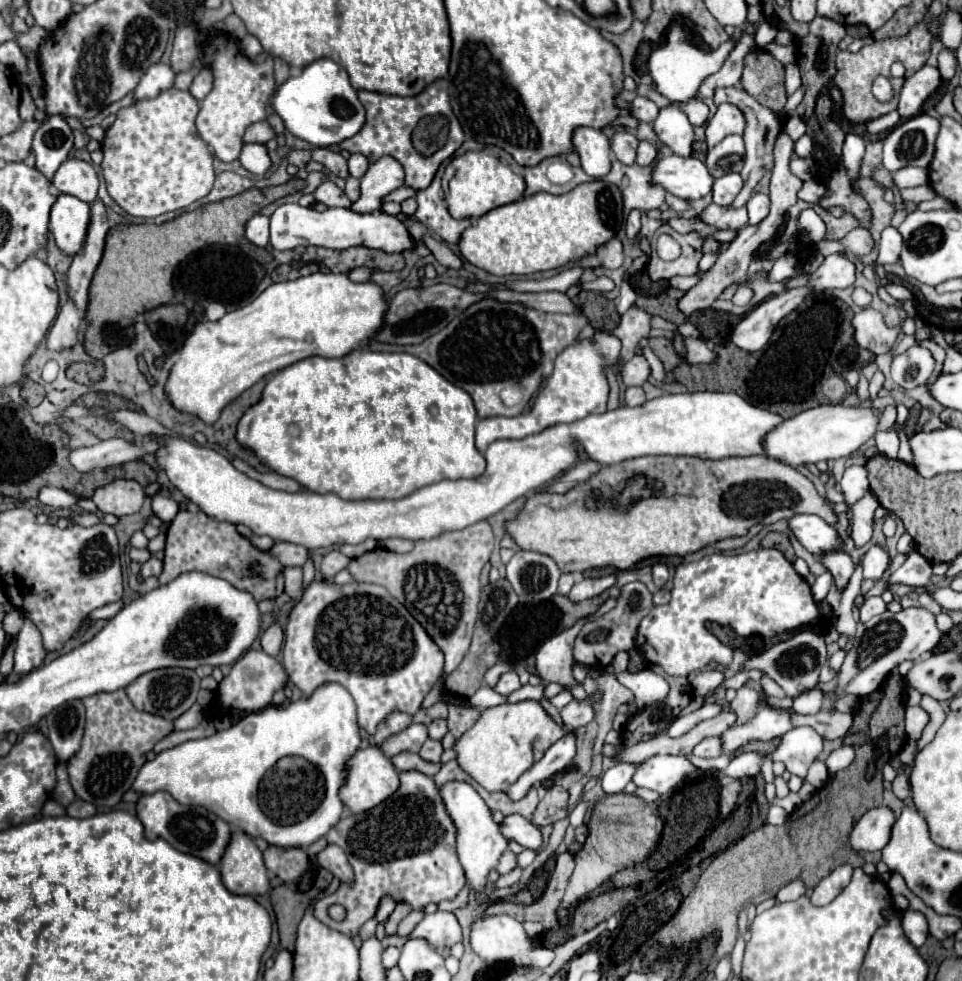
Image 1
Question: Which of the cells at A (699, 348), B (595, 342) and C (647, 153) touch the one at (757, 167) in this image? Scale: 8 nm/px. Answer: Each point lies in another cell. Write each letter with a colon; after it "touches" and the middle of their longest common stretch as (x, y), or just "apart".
A: apart
B: apart
C: apart

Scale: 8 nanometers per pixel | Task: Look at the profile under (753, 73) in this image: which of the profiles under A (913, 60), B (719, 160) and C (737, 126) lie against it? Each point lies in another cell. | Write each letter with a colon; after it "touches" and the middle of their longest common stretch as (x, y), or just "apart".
A: apart
B: apart
C: apart

